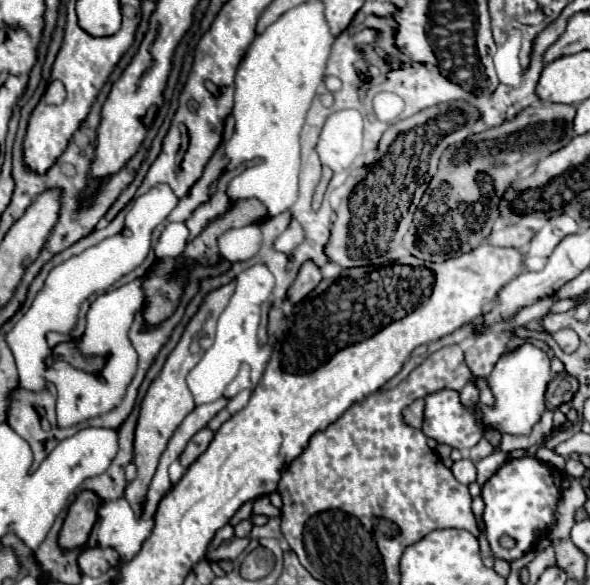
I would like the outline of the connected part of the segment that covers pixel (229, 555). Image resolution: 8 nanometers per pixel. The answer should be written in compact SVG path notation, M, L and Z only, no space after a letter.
M231 538L229 542L225 540L215 550L207 552L207 562L219 562L219 560L231 562L245 550L247 544L249 544L249 538Z

